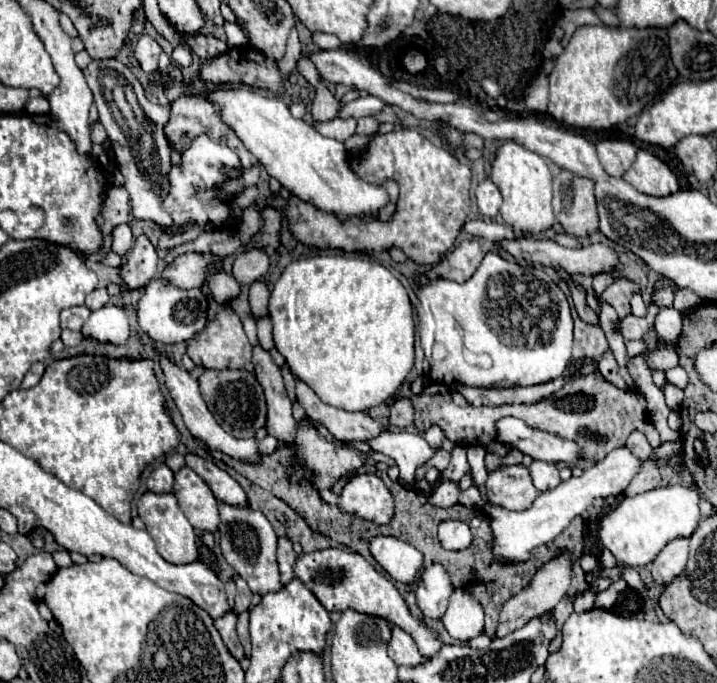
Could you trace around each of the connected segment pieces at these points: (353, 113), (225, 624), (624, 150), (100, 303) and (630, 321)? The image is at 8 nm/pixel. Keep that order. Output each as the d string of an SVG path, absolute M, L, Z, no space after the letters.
M365 96L357 98L353 102L347 102L339 108L339 118L363 118L363 116L373 116L379 114L387 104L375 96Z
M229 612L229 614L215 620L215 628L219 630L227 650L231 652L231 656L235 660L243 660L243 646L239 644L239 638L235 634L235 624L237 624L237 616L233 612Z
M599 140L597 142L597 154L599 154L601 166L609 176L615 176L615 178L621 178L623 172L633 164L635 152L637 150L629 140Z
M98 288L95 289L91 294L89 294L85 300L85 306L89 308L89 310L98 310L108 303L110 300L109 293L107 288Z
M627 316L621 320L621 334L625 338L625 342L629 340L639 340L643 338L649 330L653 328L653 318L637 318L637 316Z

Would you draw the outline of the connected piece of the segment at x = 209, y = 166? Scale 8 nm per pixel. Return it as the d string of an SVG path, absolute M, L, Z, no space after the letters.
M199 136L197 140L191 142L191 146L183 152L183 164L173 166L169 178L171 178L171 192L163 200L163 208L173 216L175 224L185 224L195 226L203 222L225 222L229 218L229 212L233 208L233 198L215 198L213 186L219 182L229 180L223 172L221 166L239 166L239 158L233 150L229 150L223 144L211 142L207 136Z

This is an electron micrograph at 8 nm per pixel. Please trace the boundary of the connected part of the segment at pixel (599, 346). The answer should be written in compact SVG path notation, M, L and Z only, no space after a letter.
M575 316L575 342L573 342L570 363L582 362L581 358L595 356L595 360L603 354L603 330L599 326L591 326L583 322L579 316Z

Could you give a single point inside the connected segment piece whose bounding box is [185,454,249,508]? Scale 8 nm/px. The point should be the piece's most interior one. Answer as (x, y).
(227, 490)

